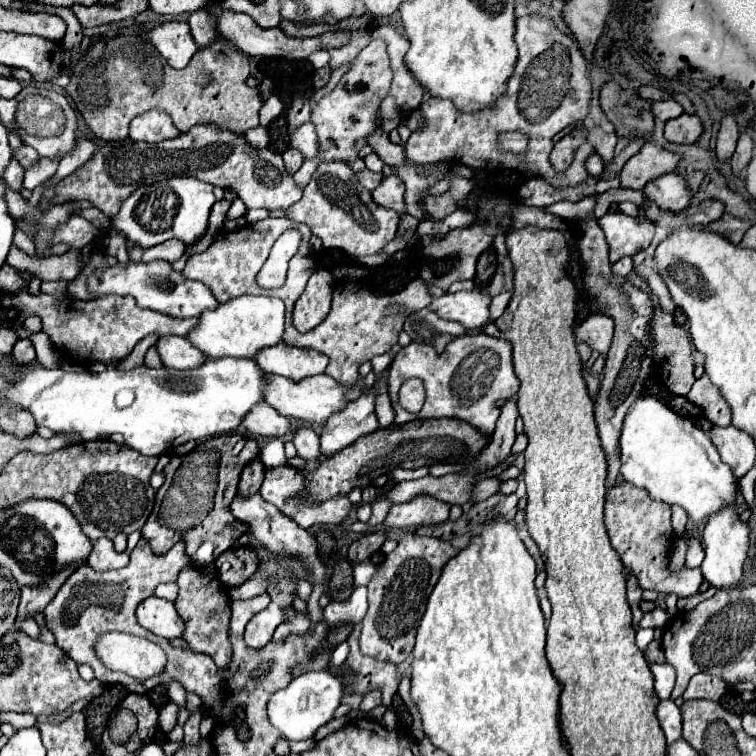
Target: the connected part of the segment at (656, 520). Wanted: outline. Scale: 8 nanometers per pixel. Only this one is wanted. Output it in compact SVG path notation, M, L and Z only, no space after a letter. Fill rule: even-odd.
M630 483L616 485L606 495L606 529L612 541L612 547L620 555L624 567L634 573L642 589L654 589L658 593L676 593L678 597L694 595L702 583L700 569L682 569L680 573L670 573L664 563L664 553L674 543L670 527L670 505L654 501L646 489L638 489Z

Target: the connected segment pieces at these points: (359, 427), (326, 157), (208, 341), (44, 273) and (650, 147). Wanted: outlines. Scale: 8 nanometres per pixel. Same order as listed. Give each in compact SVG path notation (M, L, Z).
M376 383L370 387L368 393L362 393L356 401L348 403L346 409L330 417L320 435L320 451L334 455L340 449L356 443L360 437L374 433L378 429L374 399Z
M374 39L370 41L370 45L366 45L366 49L362 49L362 53L352 63L350 71L342 75L338 85L330 93L326 93L318 101L316 109L312 111L310 121L316 127L320 147L318 147L318 155L312 159L304 157L304 163L294 173L294 181L300 187L308 185L312 173L316 171L320 163L332 163L332 161L354 163L360 157L360 149L368 145L368 137L380 127L378 125L380 103L388 95L390 83L392 83L392 69L390 69L390 59L386 53L386 41Z
M242 295L220 303L214 311L200 315L196 329L188 333L188 339L202 349L208 357L248 357L254 359L258 349L278 345L284 333L284 305L270 295Z
M12 245L6 261L18 271L36 275L42 281L56 281L56 279L72 281L80 273L80 251L78 249L70 249L64 255L50 255L44 259L36 259Z
M646 141L644 147L628 159L624 169L620 171L622 187L644 189L646 183L658 179L670 171L676 171L678 161L682 161L680 153L672 153L654 141Z

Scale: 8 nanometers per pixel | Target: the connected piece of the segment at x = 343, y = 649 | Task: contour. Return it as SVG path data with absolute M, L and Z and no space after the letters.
M343 642L341 644L339 644L332 652L330 663L334 667L341 666L344 663L344 661L346 660L349 651L350 651L350 649L349 649L349 645L347 642Z

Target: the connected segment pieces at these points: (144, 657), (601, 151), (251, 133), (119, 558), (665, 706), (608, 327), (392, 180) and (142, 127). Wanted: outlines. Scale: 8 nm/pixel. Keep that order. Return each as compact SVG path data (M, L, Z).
M118 631L102 633L94 651L110 671L120 671L140 679L160 673L166 665L166 655L156 643Z
M597 126L587 132L587 139L596 145L597 153L608 165L613 161L613 153L618 141L615 129L604 131Z
M258 125L258 127L254 127L254 129L246 129L244 133L242 133L242 137L250 143L250 145L254 145L256 149L264 149L266 145L268 145L268 129L266 127L262 127L262 125Z
M100 538L93 546L87 564L94 569L118 569L128 563L128 553L126 551L118 553L108 538Z
M672 699L658 701L656 705L656 717L660 721L660 727L666 735L666 741L672 743L682 737L682 721L680 721L680 709Z
M592 313L584 323L576 327L576 339L586 341L592 349L600 353L608 353L614 337L614 321L606 315Z
M398 175L386 177L376 191L372 191L372 197L378 205L386 209L394 209L396 213L406 213L406 201L404 201L406 187L402 185L402 179Z
M148 111L138 115L130 123L130 139L144 143L160 143L164 139L178 137L180 131L172 125L170 117L160 111Z

